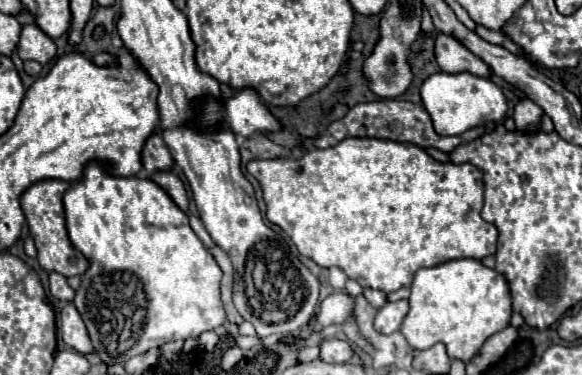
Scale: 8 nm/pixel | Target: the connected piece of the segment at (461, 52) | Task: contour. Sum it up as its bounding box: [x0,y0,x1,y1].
[435,33,489,77]

